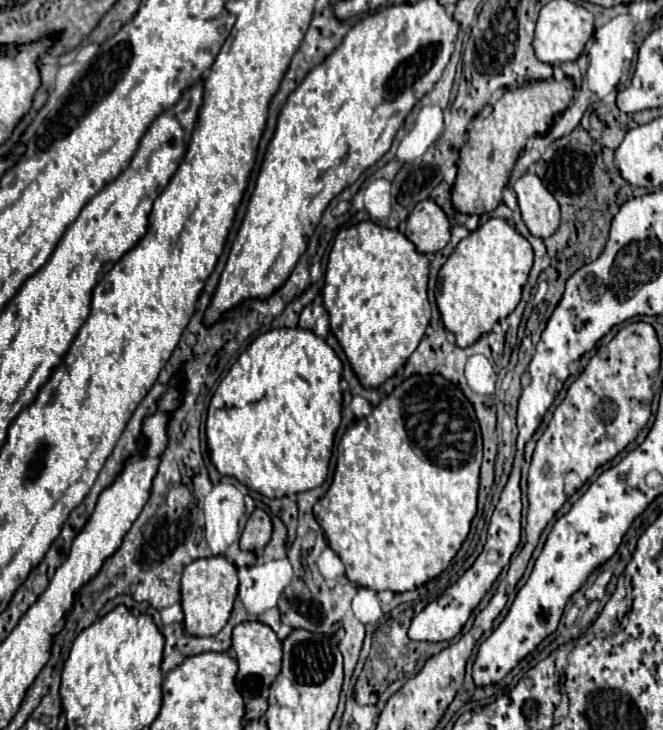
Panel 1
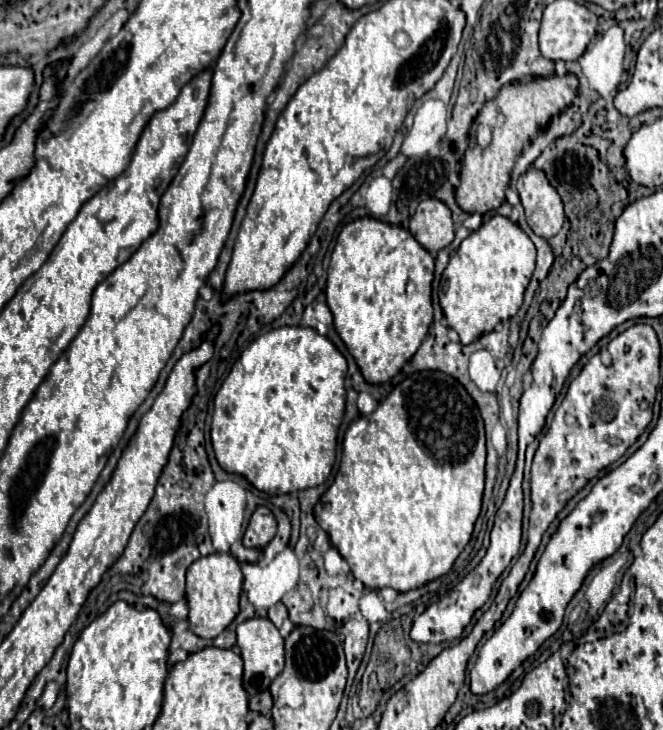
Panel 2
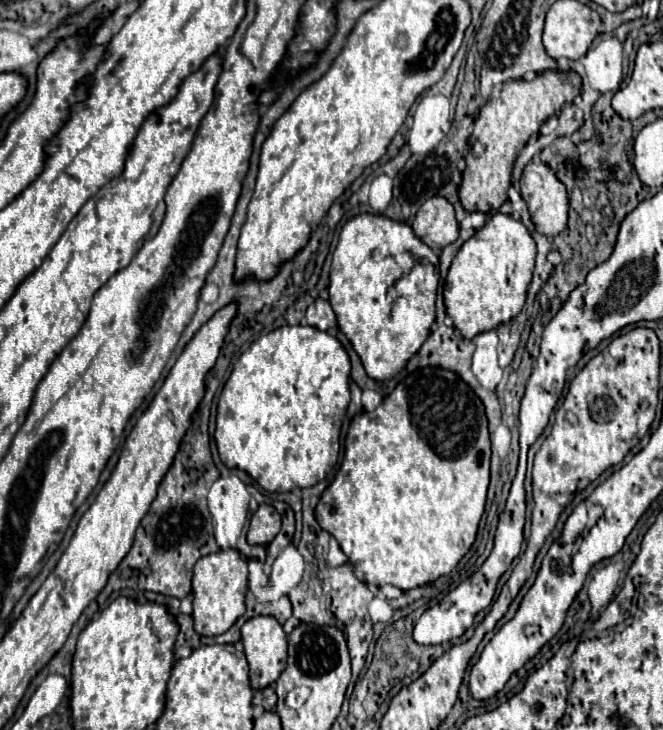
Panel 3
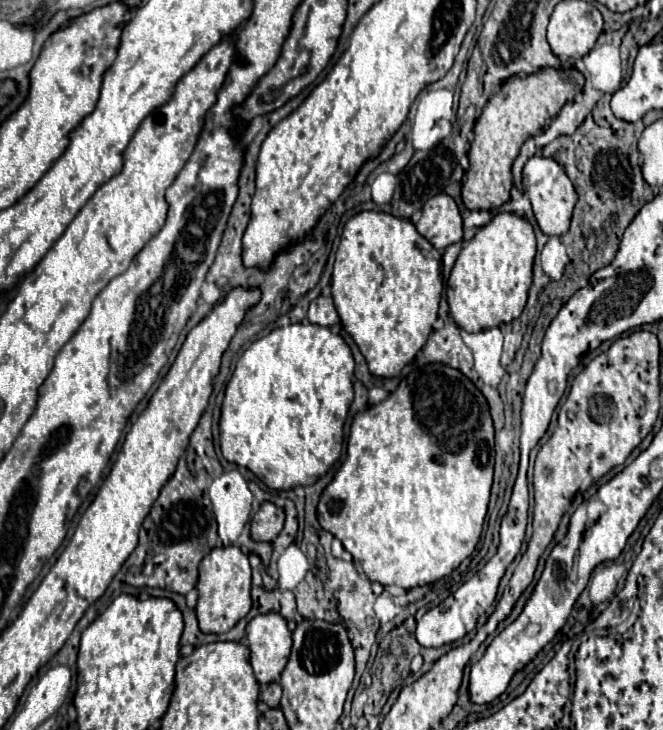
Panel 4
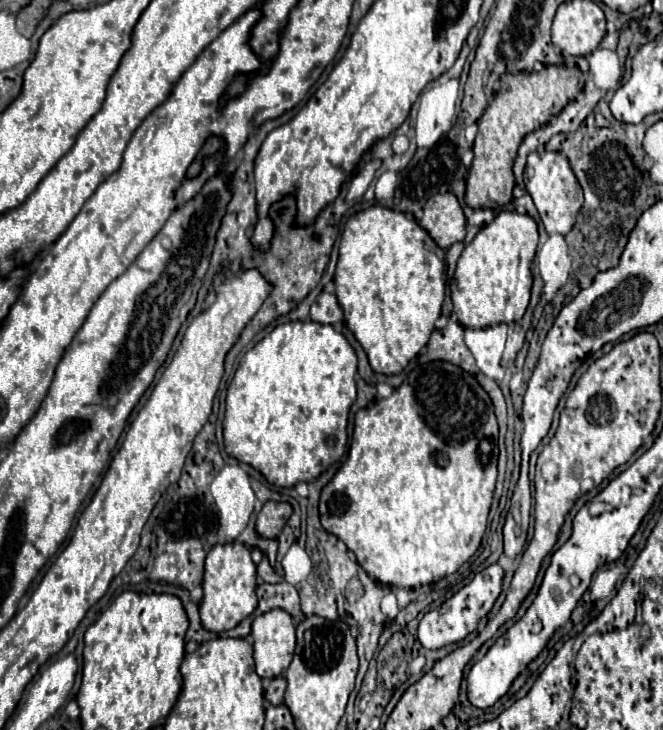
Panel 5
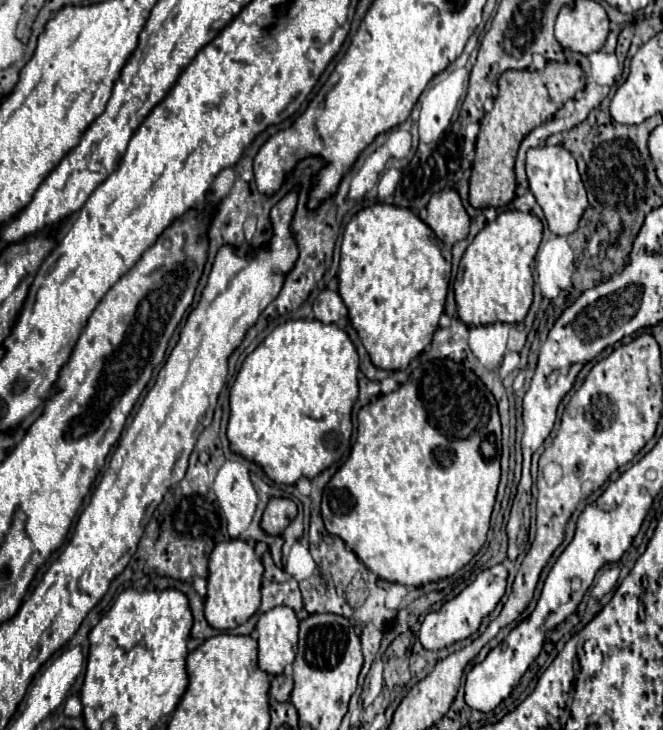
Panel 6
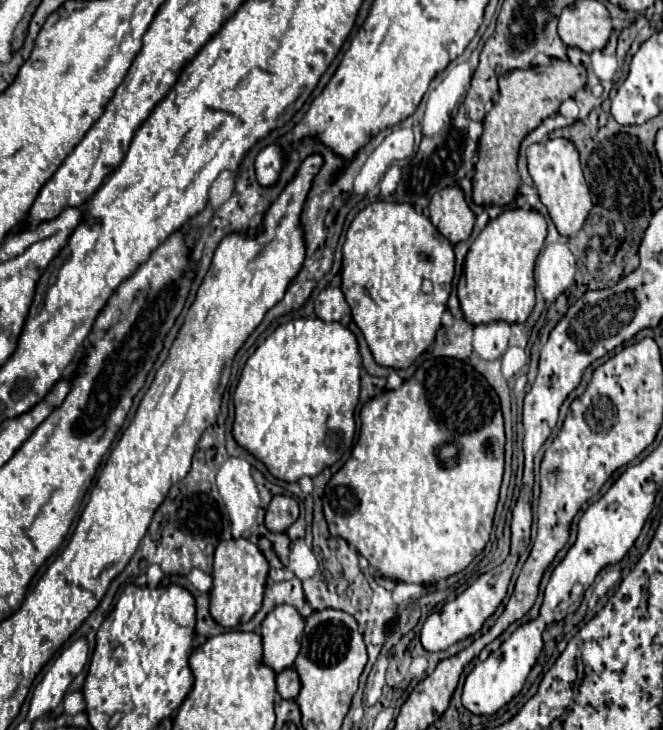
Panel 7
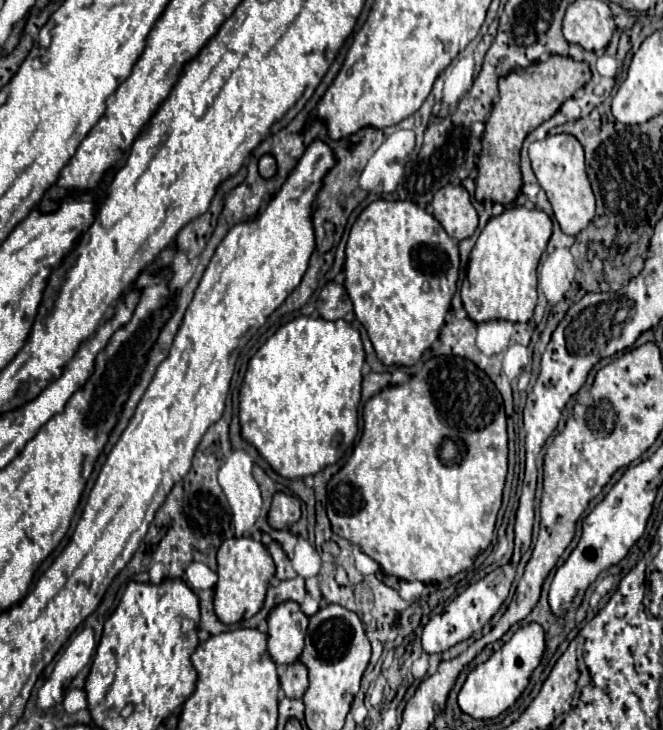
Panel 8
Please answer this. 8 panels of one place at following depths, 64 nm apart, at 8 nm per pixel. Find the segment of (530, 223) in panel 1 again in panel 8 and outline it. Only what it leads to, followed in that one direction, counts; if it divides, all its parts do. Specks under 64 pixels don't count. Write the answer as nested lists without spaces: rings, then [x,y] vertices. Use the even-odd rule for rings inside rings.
[[[556,134],[556,136],[548,136],[546,140],[532,142],[528,148],[528,154],[530,154],[536,180],[548,196],[554,218],[560,224],[560,230],[564,234],[576,236],[576,232],[584,230],[590,224],[596,210],[594,194],[584,168],[584,150],[580,148],[580,142],[574,136]]]

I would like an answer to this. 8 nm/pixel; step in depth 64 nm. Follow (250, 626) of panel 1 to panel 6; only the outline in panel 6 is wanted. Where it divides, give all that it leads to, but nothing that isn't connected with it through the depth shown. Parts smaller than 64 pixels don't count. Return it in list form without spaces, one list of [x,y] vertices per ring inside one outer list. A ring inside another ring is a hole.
[[[278,606],[258,618],[258,668],[270,676],[282,674],[296,656],[298,618],[292,608]]]

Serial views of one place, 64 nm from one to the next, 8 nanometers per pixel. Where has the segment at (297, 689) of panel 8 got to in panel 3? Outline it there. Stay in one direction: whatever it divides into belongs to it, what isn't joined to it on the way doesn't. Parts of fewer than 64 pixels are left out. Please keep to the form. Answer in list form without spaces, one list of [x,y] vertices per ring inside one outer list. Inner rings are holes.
[[[268,686],[268,688],[260,690],[260,692],[256,692],[252,704],[254,704],[254,706],[264,706],[266,712],[274,710],[274,706],[276,706],[276,692],[274,692],[274,686]]]

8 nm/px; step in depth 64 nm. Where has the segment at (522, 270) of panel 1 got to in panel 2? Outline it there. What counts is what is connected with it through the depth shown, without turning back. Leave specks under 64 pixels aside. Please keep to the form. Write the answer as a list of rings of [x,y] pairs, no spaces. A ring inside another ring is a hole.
[[[492,216],[474,230],[450,256],[442,272],[440,306],[452,330],[458,332],[460,344],[472,344],[482,334],[494,330],[500,320],[512,318],[522,306],[524,290],[532,278],[536,248],[522,228],[506,216]]]

